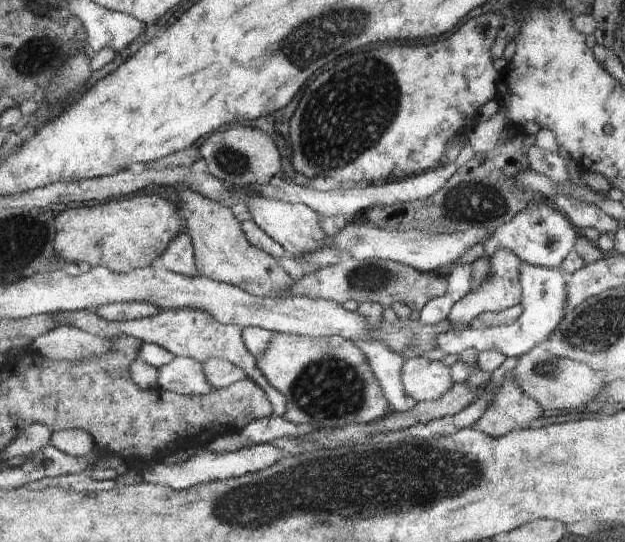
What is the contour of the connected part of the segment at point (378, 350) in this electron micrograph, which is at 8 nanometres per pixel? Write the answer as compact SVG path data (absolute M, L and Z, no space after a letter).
M357 340L355 343L370 361L392 411L405 413L415 409L418 402L405 391L402 380L406 359L382 342Z

